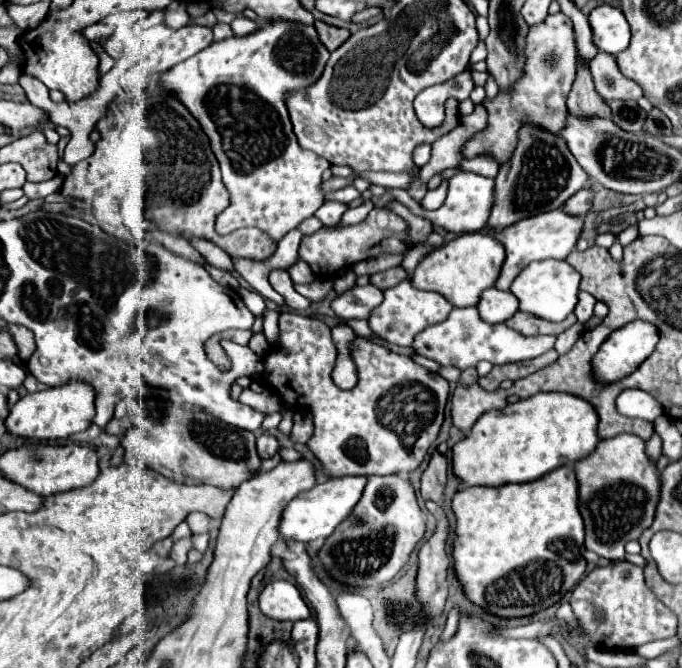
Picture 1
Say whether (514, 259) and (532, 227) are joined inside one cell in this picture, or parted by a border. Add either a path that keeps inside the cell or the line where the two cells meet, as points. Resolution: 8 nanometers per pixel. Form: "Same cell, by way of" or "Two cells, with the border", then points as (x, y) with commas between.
Same cell, by way of (532, 246)

